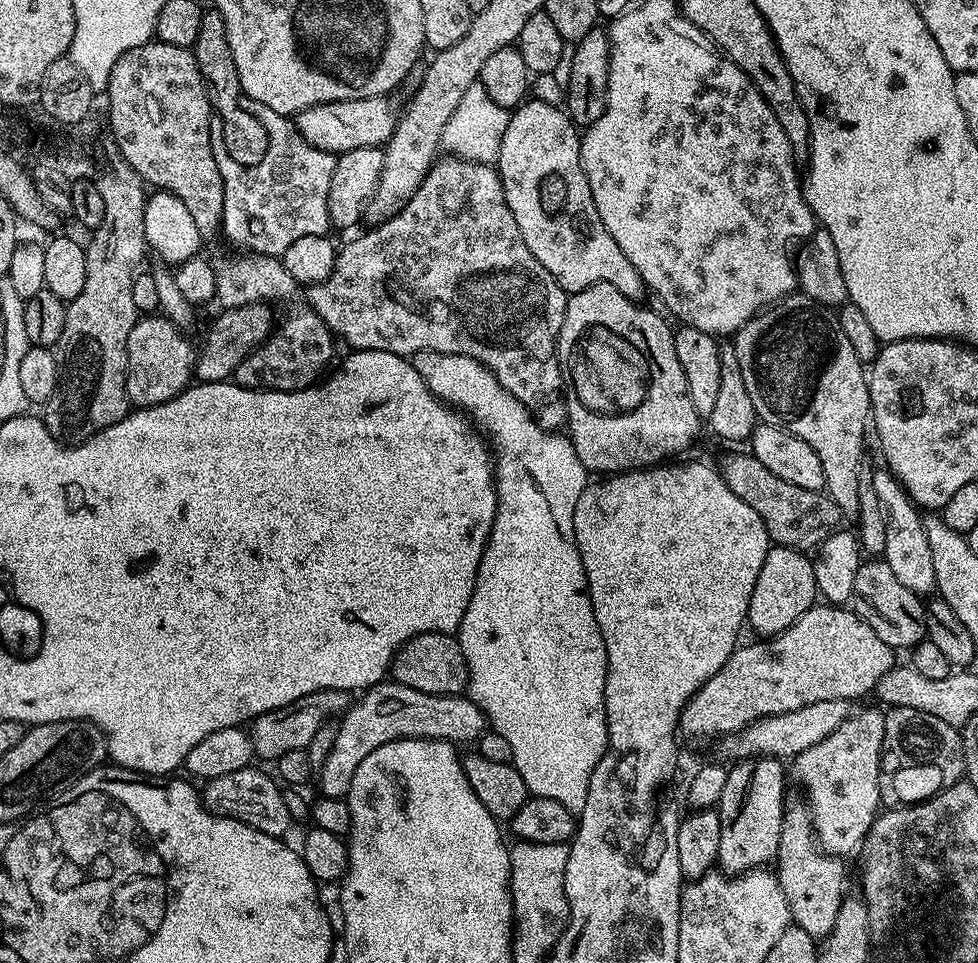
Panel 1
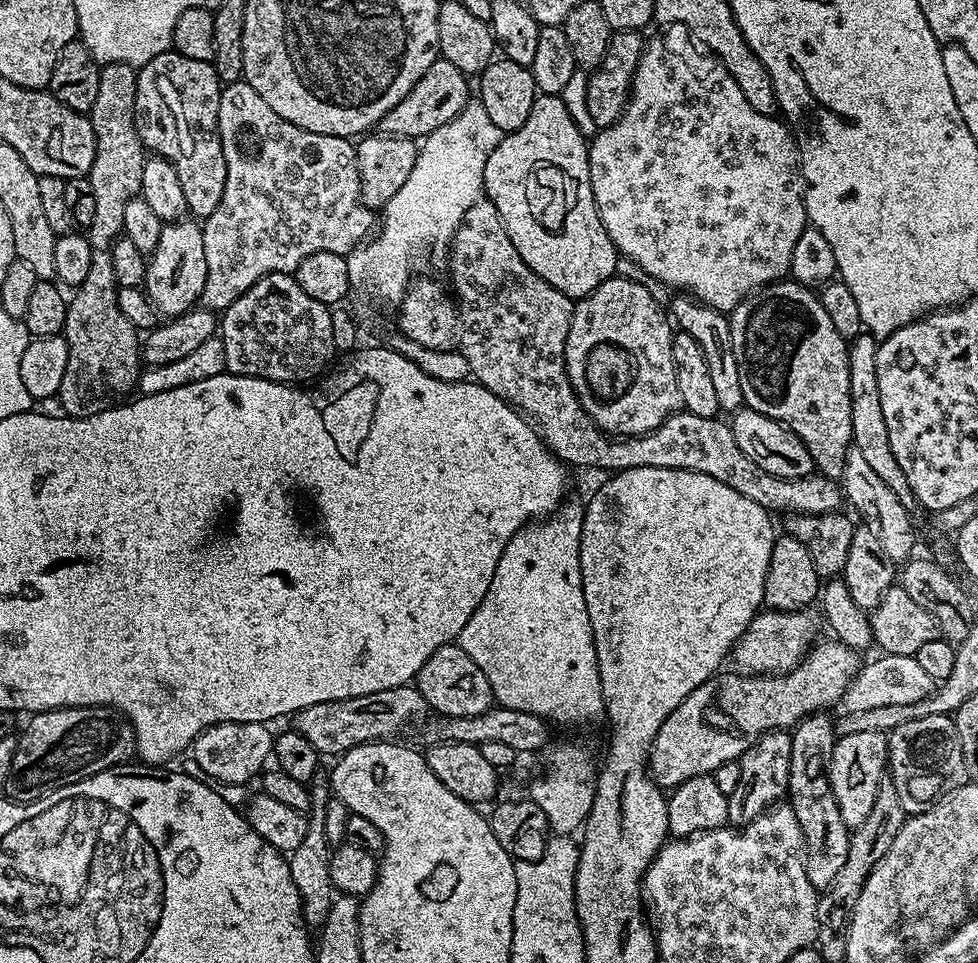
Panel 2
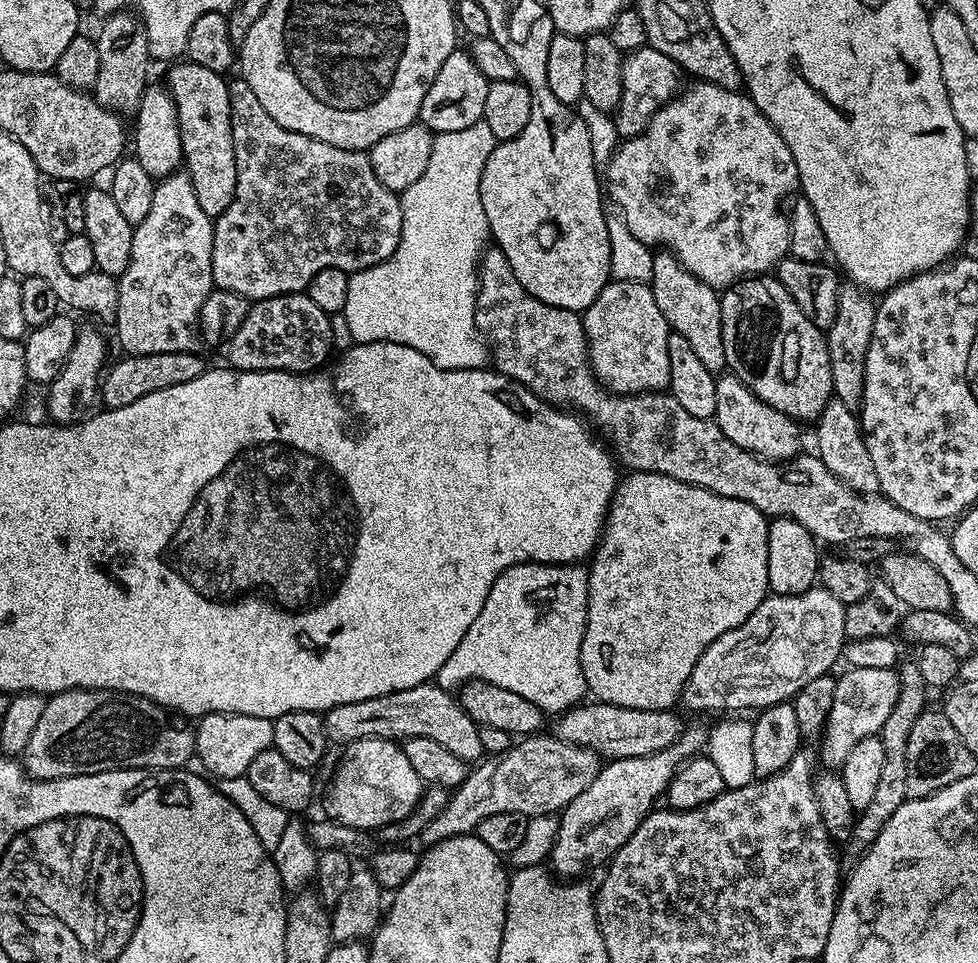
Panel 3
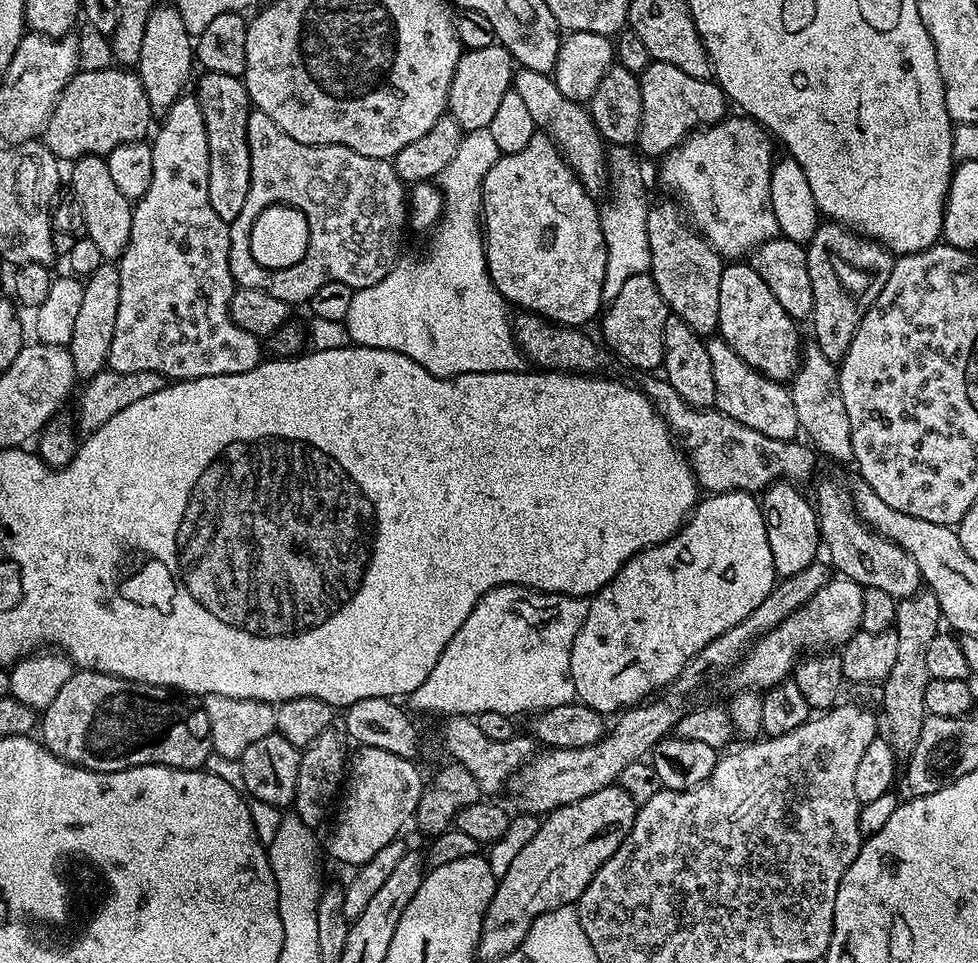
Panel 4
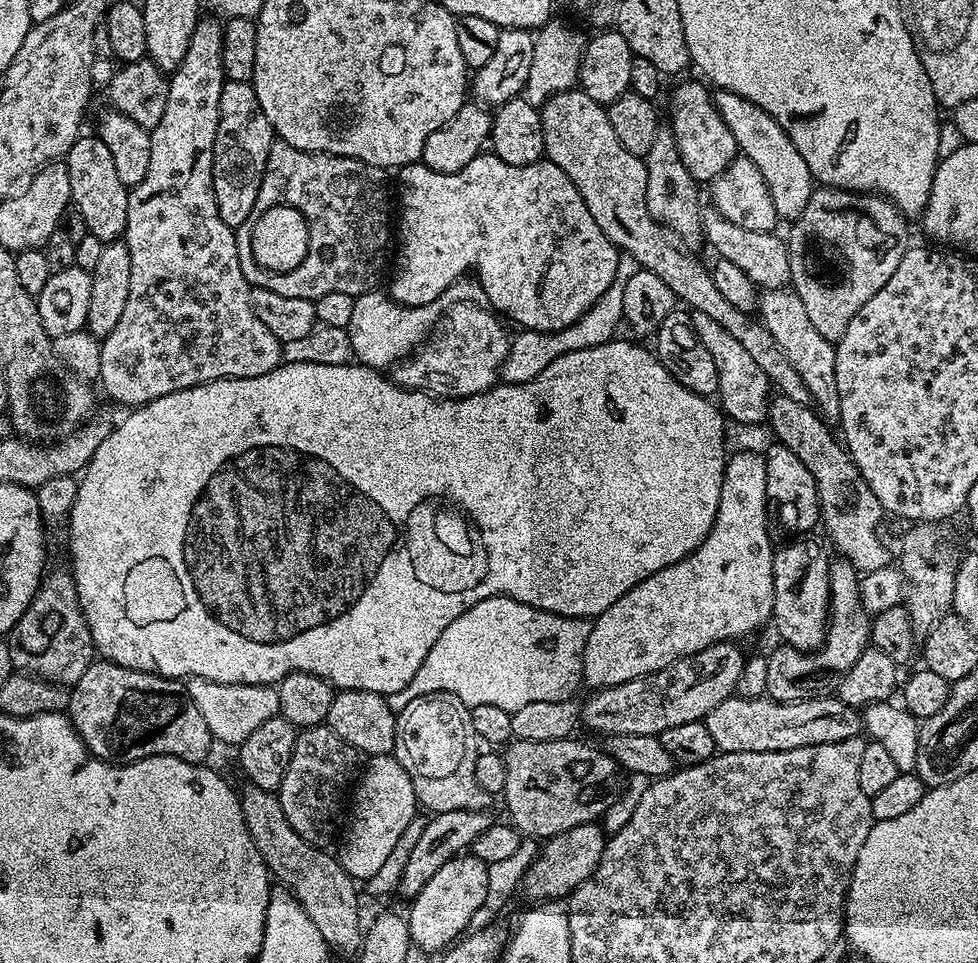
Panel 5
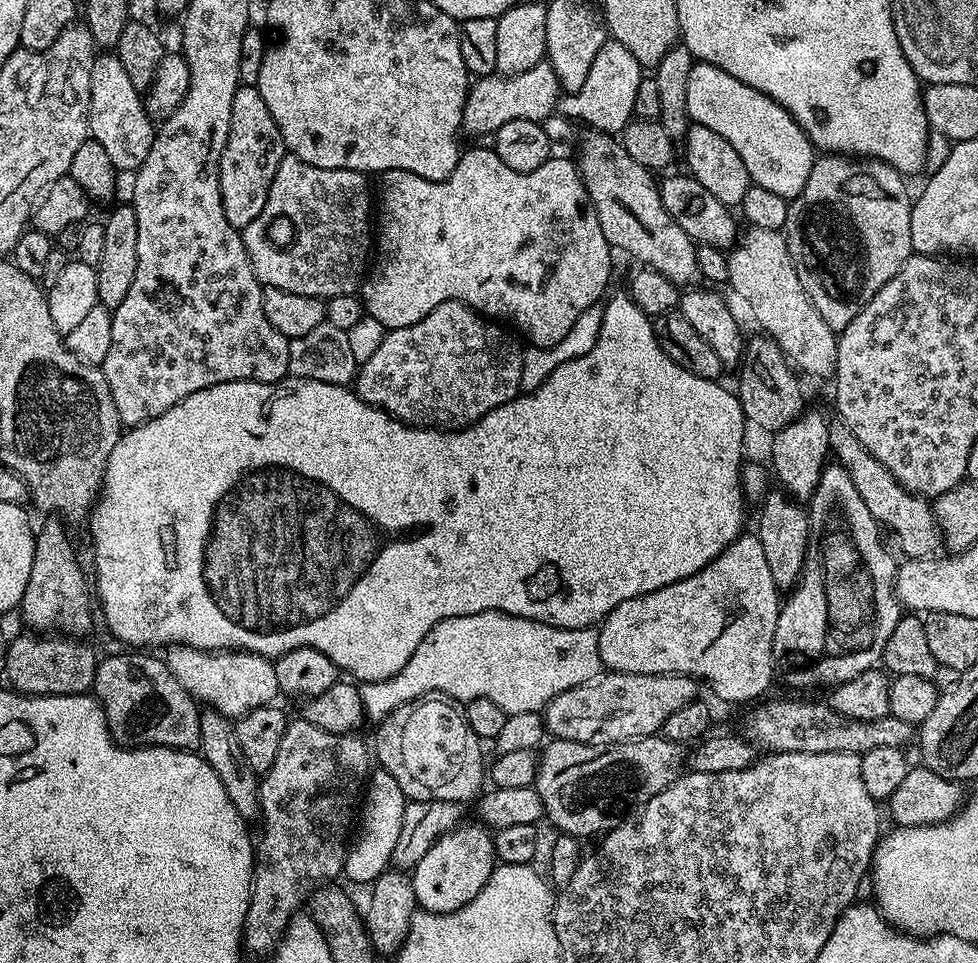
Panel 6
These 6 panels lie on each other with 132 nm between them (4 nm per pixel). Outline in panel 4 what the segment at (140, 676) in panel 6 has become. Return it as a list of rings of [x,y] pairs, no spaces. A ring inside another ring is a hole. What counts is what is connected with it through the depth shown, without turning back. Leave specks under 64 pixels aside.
[[[95,670],[73,671],[54,702],[42,712],[38,736],[44,747],[49,748],[57,758],[79,768],[88,768],[91,772],[117,772],[147,764],[200,770],[207,765],[204,763],[208,756],[213,755],[210,718],[206,718],[204,705],[197,697]]]

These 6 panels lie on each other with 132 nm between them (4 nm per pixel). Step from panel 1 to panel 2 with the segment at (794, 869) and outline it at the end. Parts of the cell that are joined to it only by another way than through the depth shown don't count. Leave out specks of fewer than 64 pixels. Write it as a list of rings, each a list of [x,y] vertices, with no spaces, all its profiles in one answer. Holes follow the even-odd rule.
[[[827,711],[812,712],[804,720],[801,720],[795,728],[791,729],[792,741],[790,742],[790,774],[788,775],[788,791],[786,802],[794,810],[794,818],[798,818],[798,826],[803,830],[805,860],[807,877],[818,890],[828,888],[834,880],[844,862],[846,862],[849,850],[849,838],[851,831],[842,822],[842,812],[838,810],[838,802],[834,798],[834,790],[828,781],[828,759],[832,753],[832,747],[838,739],[833,717],[828,717]]]

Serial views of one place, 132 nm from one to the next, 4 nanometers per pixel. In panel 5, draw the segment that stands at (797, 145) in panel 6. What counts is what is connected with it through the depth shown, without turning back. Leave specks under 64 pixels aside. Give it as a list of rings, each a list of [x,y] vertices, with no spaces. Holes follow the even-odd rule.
[[[723,90],[714,96],[718,114],[722,114],[722,122],[730,126],[730,134],[734,134],[737,149],[758,166],[762,178],[766,178],[766,186],[770,190],[770,198],[774,198],[774,210],[781,221],[797,220],[806,210],[814,191],[814,181],[810,174],[810,166],[806,166],[806,158],[798,154],[798,146],[790,142],[786,130],[762,110],[762,106],[754,106],[742,94],[734,94]]]

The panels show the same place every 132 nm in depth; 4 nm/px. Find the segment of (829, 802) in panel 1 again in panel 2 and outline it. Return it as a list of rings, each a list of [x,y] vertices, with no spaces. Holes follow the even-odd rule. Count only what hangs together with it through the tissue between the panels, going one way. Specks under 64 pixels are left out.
[[[866,730],[858,734],[846,734],[837,739],[828,759],[828,781],[834,790],[838,810],[842,812],[842,822],[849,830],[862,826],[874,798],[878,794],[880,779],[886,775],[888,766],[888,738],[883,732]]]

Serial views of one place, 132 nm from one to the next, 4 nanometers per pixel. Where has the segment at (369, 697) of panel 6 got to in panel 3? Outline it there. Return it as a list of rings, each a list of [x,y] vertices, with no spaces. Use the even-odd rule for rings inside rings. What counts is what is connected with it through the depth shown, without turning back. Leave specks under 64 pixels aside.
[[[531,562],[519,564],[518,566],[510,566],[494,582],[494,586],[490,586],[490,594],[486,594],[486,602],[482,606],[482,611],[478,614],[478,618],[474,618],[474,623],[470,626],[470,630],[466,630],[466,634],[462,634],[462,642],[458,642],[454,654],[450,654],[450,658],[446,658],[444,665],[437,670],[434,677],[435,683],[439,684],[442,688],[452,690],[457,686],[467,684],[470,680],[485,680],[494,686],[502,686],[502,690],[514,690],[514,694],[522,694],[522,698],[526,698],[526,702],[534,702],[534,706],[538,706],[545,714],[563,714],[567,712],[568,709],[575,708],[577,704],[581,703],[588,692],[588,684],[584,680],[584,675],[582,674],[582,662],[580,661],[582,638],[586,634],[587,621],[587,567],[581,566],[579,563],[534,564]]]

